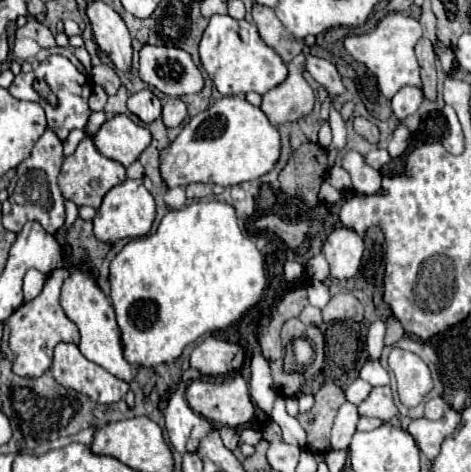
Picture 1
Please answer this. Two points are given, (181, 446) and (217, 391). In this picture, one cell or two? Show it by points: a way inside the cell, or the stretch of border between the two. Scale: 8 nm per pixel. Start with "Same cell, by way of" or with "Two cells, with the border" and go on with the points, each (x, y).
Two cells, with the border (186, 389), (185, 396), (189, 406), (197, 414), (201, 414), (201, 416), (204, 416), (214, 425)

